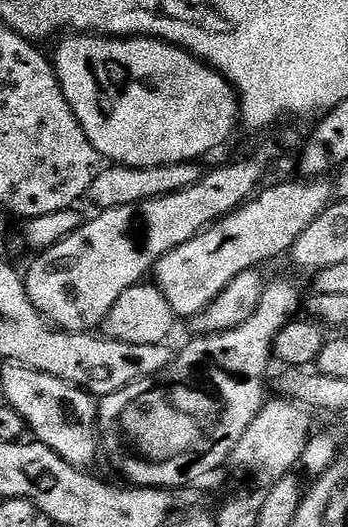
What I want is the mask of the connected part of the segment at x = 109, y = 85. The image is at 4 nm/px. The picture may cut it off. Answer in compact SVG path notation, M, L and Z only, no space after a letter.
M65 35L56 42L57 50L51 53L53 68L57 70L57 82L61 84L63 95L87 139L95 147L95 151L100 153L106 162L115 165L126 165L132 169L150 169L151 167L163 167L164 165L178 165L184 161L196 162L197 157L204 153L209 153L212 149L217 149L233 133L233 128L239 125L239 98L237 90L233 85L229 86L229 81L224 72L215 70L199 58L193 57L186 49L181 49L178 45L168 45L165 41L158 41L151 37L126 37L118 39L115 37L102 37L100 35Z

